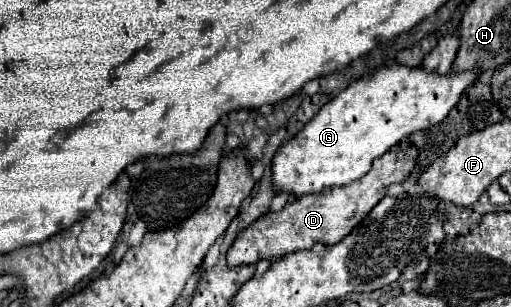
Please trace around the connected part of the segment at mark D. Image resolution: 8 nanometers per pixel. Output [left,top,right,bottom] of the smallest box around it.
[228,142,418,264]

